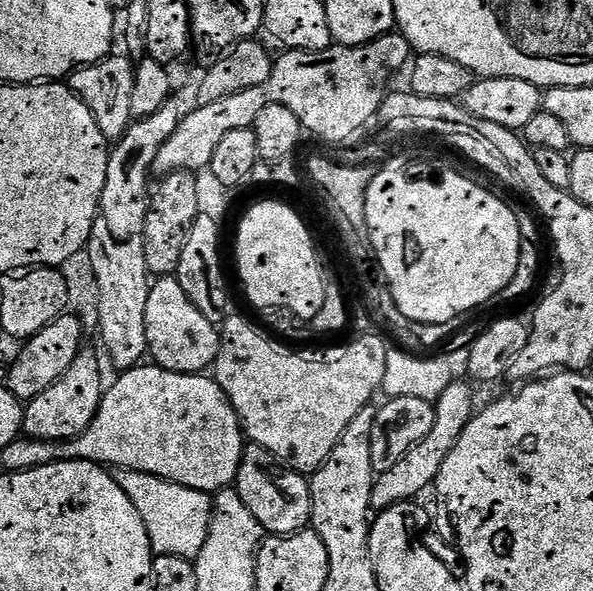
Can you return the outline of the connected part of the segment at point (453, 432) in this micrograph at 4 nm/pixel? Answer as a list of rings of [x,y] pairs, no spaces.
[[[454,379],[441,397],[434,402],[436,406],[434,431],[430,431],[430,435],[426,435],[426,439],[422,439],[422,443],[418,443],[418,447],[413,447],[395,467],[390,467],[390,471],[377,476],[372,488],[373,510],[389,509],[403,501],[419,498],[419,493],[427,485],[428,488],[435,486],[438,471],[442,471],[442,463],[446,463],[450,451],[454,451],[458,439],[462,439],[462,431],[466,431],[466,427],[474,416],[471,389],[473,386],[467,380],[464,381]]]

